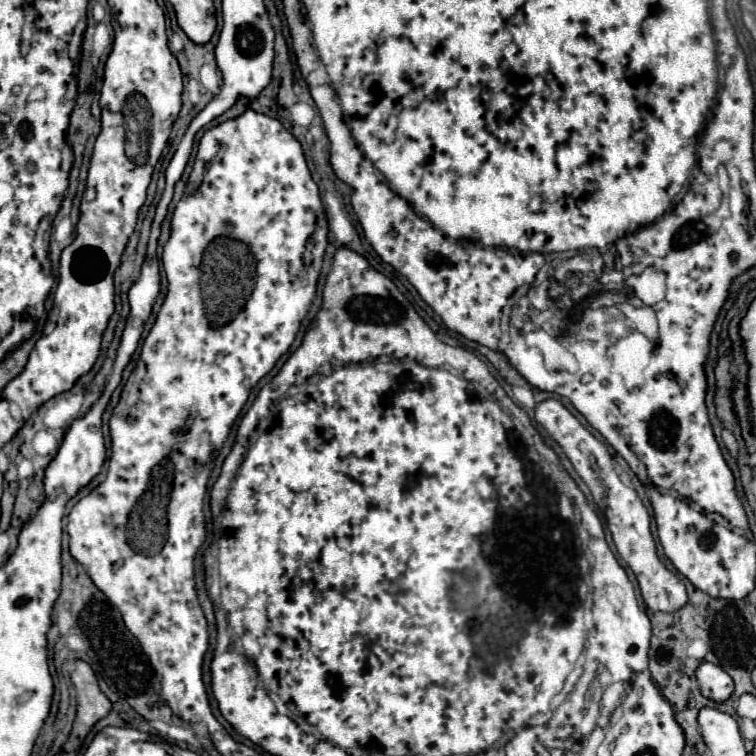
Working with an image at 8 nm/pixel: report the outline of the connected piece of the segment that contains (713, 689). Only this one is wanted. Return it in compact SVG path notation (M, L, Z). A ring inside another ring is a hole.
M702 661L698 665L696 679L698 679L702 695L708 697L708 699L714 699L716 703L726 701L734 691L732 677L722 667L718 667L714 663L708 663L708 661Z

